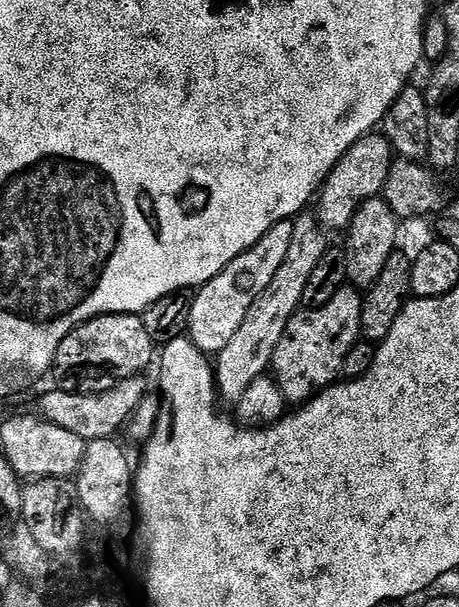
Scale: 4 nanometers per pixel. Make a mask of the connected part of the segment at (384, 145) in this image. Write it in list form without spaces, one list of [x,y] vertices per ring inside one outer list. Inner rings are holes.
[[[373,132],[365,138],[359,138],[348,153],[342,156],[339,164],[332,169],[318,194],[320,202],[320,214],[318,218],[329,231],[347,231],[352,223],[354,212],[358,212],[360,205],[371,198],[381,197],[384,193],[384,185],[394,169],[394,151],[392,142],[383,133]],[[332,229],[332,230],[331,230]]]

